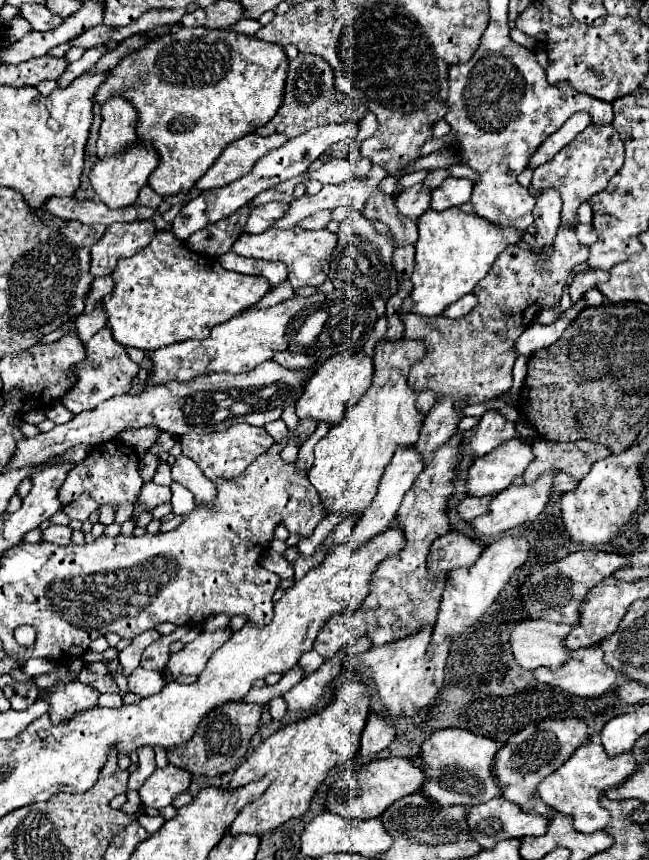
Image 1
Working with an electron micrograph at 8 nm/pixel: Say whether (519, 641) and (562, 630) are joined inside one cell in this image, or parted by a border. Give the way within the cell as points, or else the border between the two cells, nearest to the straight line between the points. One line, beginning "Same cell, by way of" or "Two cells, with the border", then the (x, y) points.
Same cell, by way of (540, 636)

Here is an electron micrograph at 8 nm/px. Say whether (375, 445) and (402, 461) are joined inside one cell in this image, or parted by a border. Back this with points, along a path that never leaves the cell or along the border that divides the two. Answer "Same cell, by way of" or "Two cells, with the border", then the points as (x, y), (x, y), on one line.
Two cells, with the border (362, 513), (376, 496), (380, 479), (386, 467), (391, 463), (395, 452), (399, 448), (414, 446)

